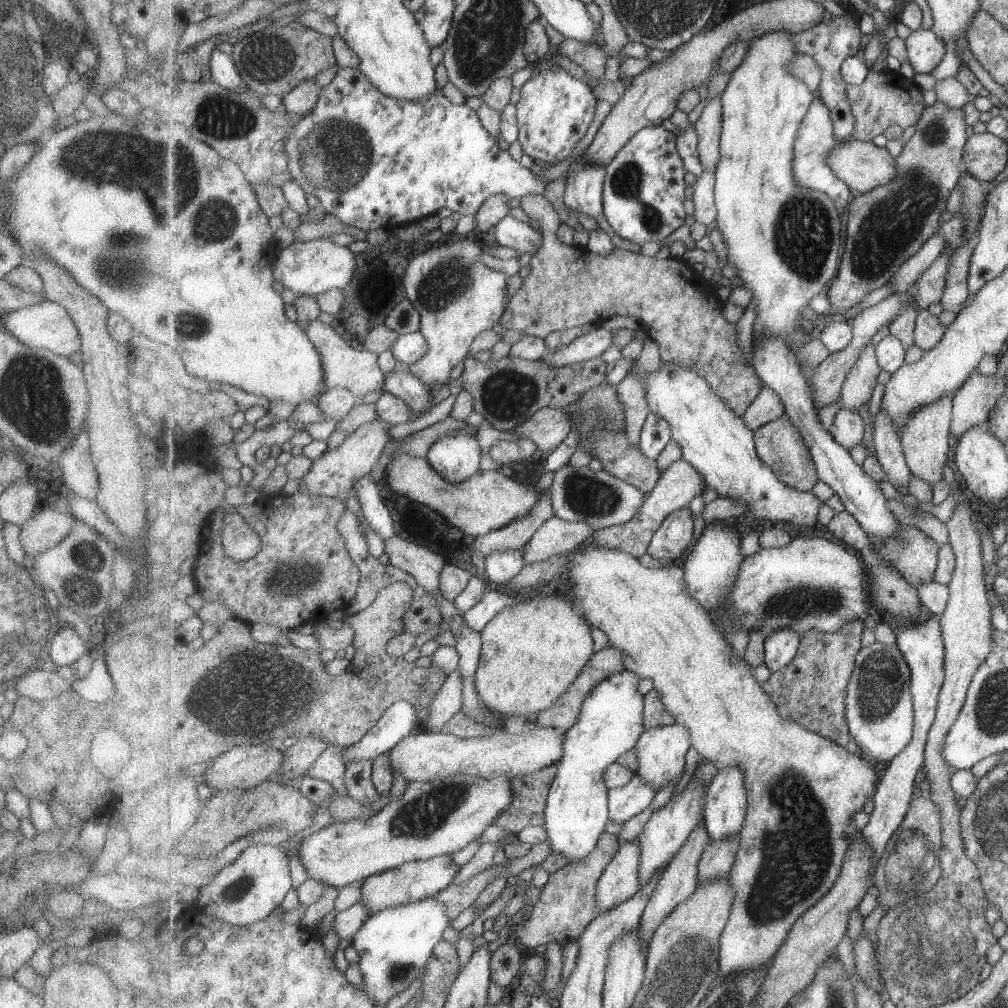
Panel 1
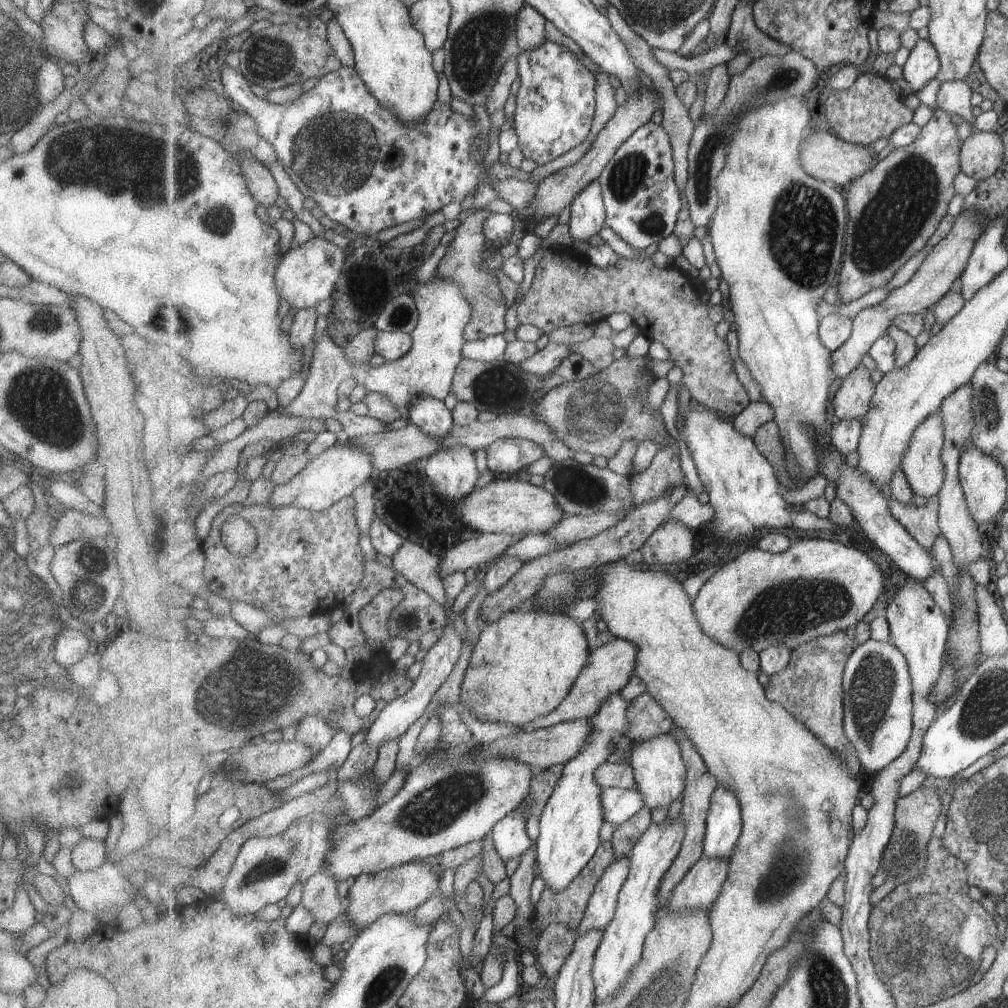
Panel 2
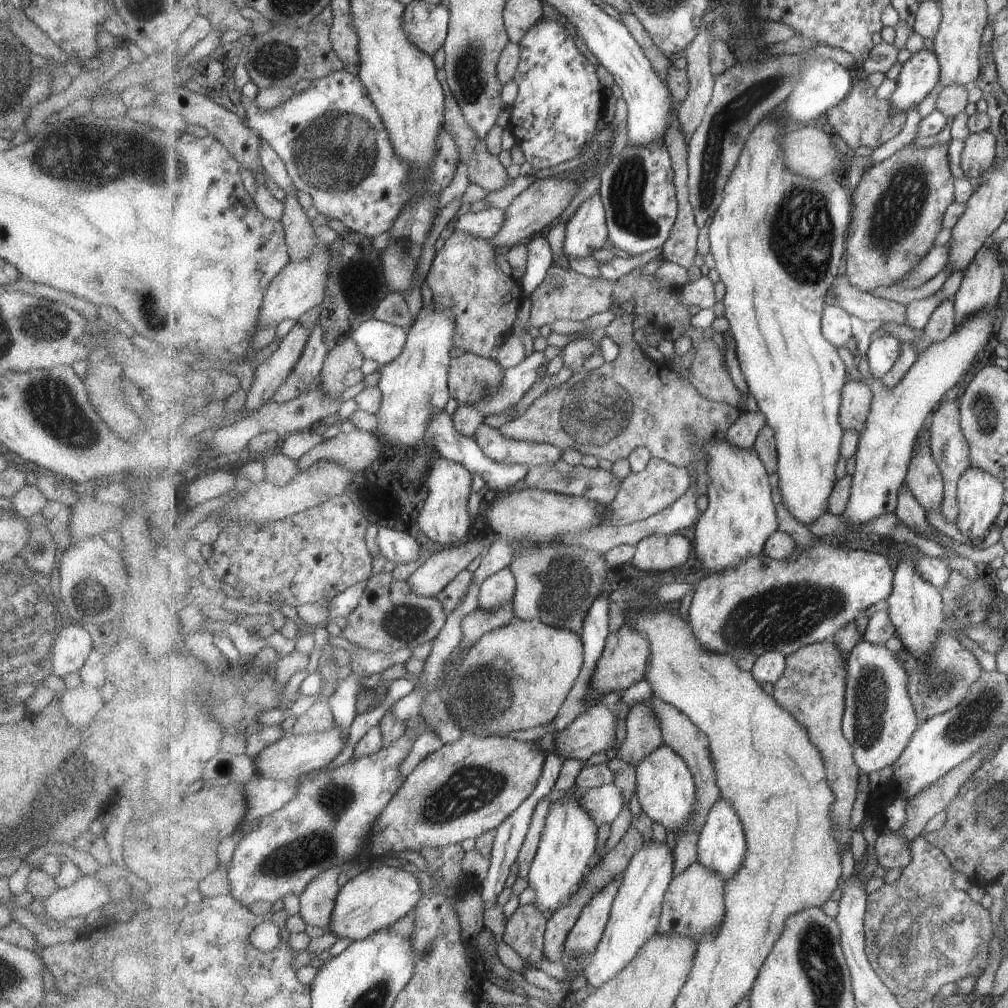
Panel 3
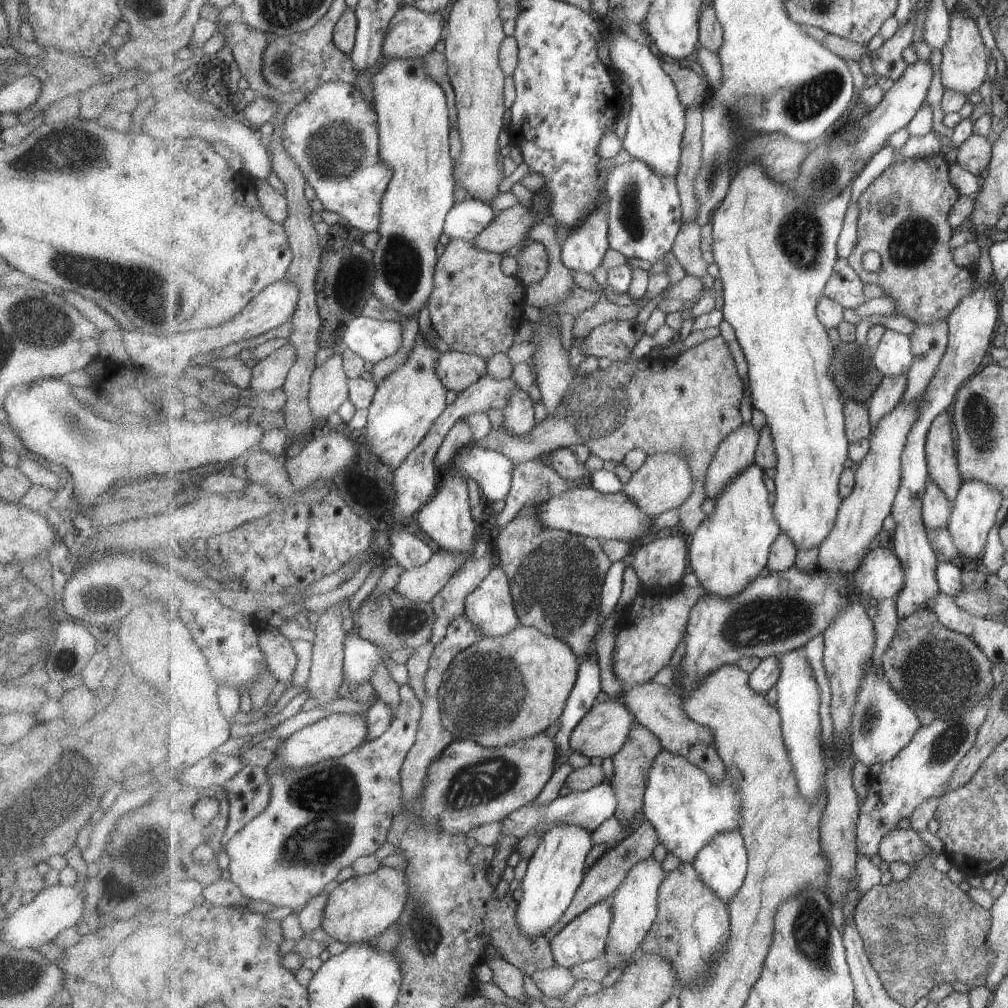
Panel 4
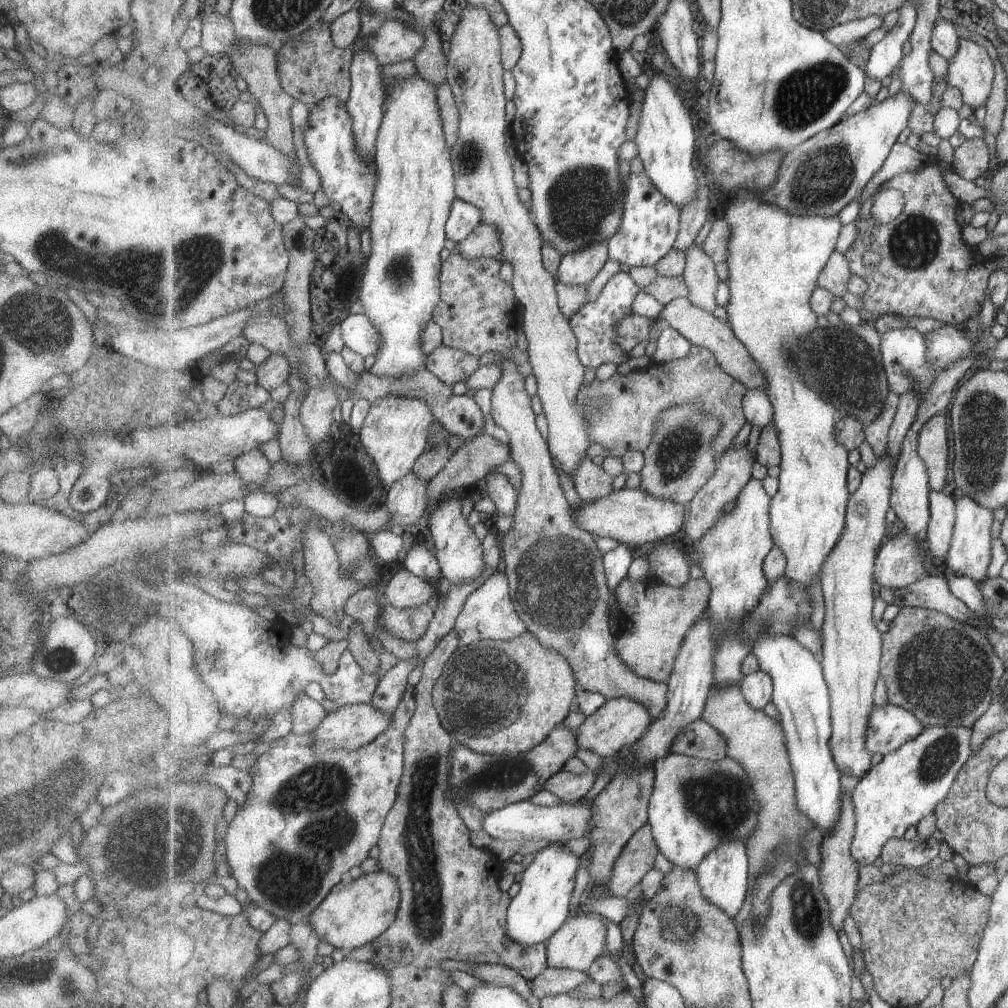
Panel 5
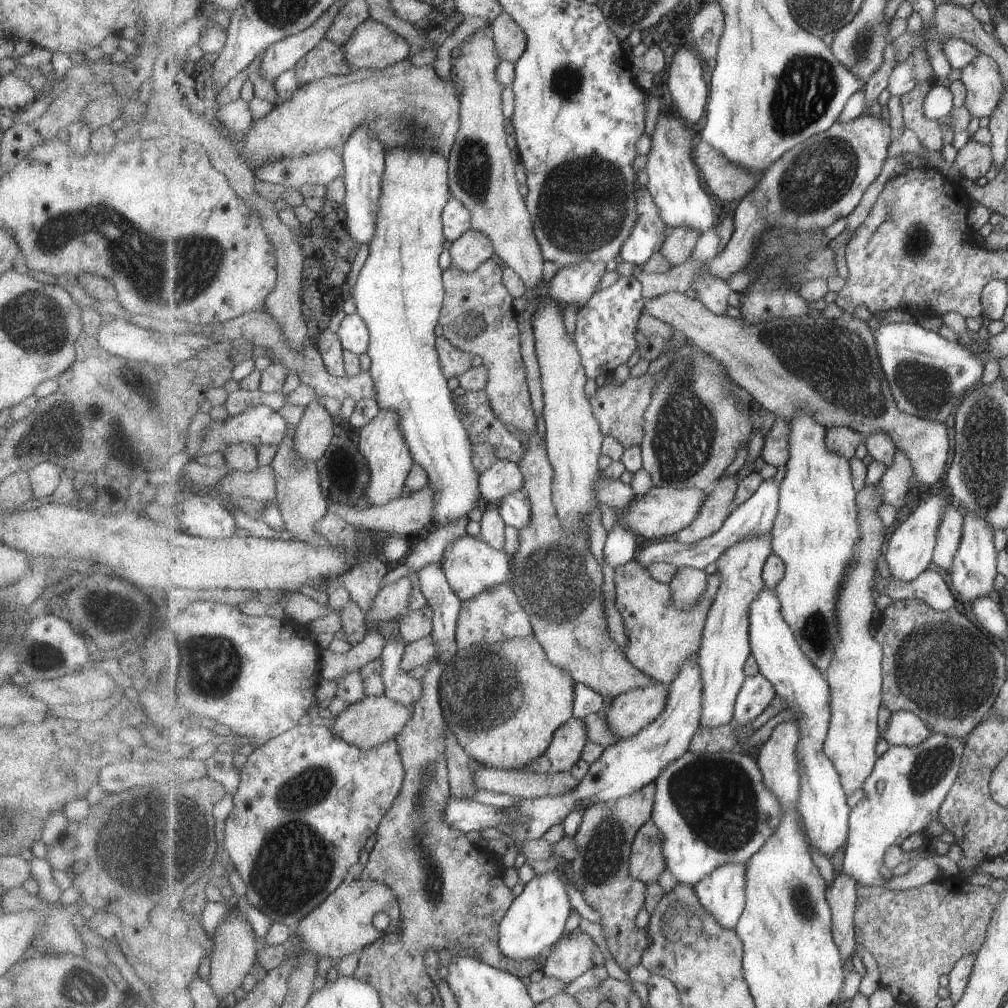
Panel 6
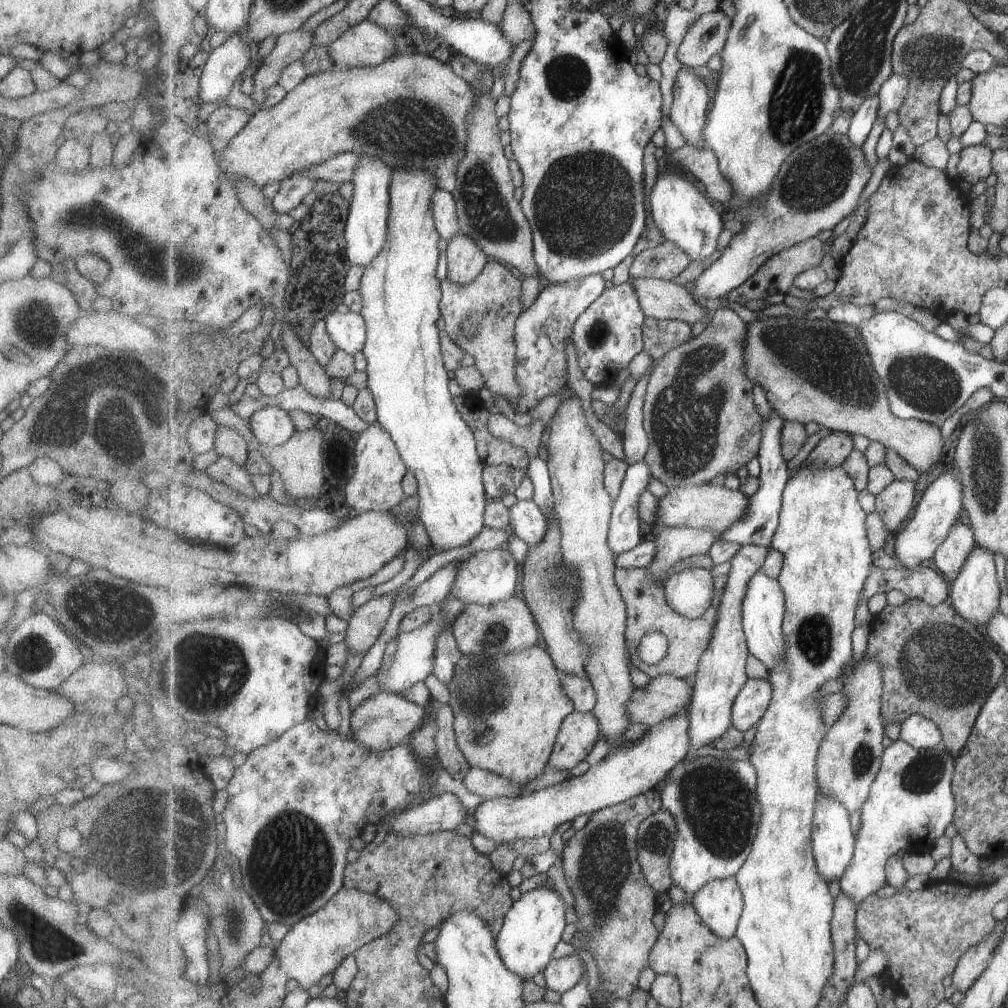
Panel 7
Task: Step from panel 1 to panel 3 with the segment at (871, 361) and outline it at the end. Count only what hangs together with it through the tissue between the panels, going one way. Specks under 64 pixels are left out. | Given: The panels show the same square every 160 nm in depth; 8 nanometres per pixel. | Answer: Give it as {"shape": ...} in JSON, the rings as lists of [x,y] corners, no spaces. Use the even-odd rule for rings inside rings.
{"shape":[[[849,379],[842,390],[840,420],[845,431],[866,428],[874,402],[874,393],[865,381]]]}

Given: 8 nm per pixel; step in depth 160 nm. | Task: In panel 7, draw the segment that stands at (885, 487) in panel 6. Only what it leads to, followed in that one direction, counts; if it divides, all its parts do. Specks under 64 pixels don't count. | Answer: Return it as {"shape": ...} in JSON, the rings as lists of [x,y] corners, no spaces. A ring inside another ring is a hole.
{"shape":[[[896,479],[876,496],[876,512],[883,518],[889,532],[899,530],[914,516],[917,490],[911,480]]]}

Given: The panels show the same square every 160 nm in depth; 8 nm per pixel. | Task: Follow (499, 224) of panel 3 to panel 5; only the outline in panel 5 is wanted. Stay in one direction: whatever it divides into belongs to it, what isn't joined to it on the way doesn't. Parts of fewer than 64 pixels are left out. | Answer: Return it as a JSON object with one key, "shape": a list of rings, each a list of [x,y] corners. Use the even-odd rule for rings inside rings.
{"shape":[[[455,199],[450,220],[446,224],[447,238],[459,244],[475,232],[475,229],[482,223],[482,218],[483,213],[478,206],[463,199]]]}

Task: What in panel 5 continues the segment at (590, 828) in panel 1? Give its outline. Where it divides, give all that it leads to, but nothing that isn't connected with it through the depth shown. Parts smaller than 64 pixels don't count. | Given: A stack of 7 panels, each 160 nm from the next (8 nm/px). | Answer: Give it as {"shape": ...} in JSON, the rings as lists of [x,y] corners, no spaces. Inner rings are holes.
{"shape":[[[565,841],[549,842],[544,849],[536,853],[536,858],[522,874],[519,892],[512,898],[509,905],[507,934],[521,944],[533,946],[546,943],[571,917],[569,910],[571,910],[571,898],[573,898],[573,890],[575,890],[580,856],[571,852],[563,842]]]}

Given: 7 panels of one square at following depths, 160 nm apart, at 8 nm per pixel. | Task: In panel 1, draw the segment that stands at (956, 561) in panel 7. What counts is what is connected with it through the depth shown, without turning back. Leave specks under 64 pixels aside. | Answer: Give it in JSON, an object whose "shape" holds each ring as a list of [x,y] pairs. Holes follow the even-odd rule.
{"shape":[[[952,393],[934,404],[923,406],[909,418],[906,426],[903,425],[899,430],[909,468],[915,476],[929,483],[930,486],[943,478],[943,471],[949,464],[947,460],[949,460],[949,452],[951,452],[951,442],[949,440],[953,436],[951,426],[955,398],[956,393]]]}

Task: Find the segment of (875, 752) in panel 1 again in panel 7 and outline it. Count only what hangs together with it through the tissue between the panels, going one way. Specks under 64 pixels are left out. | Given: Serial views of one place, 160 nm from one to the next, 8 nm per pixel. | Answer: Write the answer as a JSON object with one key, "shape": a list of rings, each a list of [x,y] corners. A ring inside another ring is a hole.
{"shape":[[[915,714],[902,723],[901,739],[909,742],[916,750],[930,750],[943,746],[941,728],[933,720]]]}

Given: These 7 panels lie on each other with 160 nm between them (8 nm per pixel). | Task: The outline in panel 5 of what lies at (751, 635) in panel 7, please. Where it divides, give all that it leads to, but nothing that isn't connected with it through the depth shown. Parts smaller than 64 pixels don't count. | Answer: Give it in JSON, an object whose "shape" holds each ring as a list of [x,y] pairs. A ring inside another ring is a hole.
{"shape":[[[771,632],[762,635],[761,640],[753,647],[760,667],[768,672],[774,682],[772,703],[780,714],[784,728],[786,747],[790,756],[792,769],[796,778],[796,801],[802,810],[820,829],[830,831],[838,824],[842,814],[843,784],[841,784],[840,766],[835,762],[830,745],[832,737],[832,702],[830,688],[827,684],[821,660],[797,638],[789,635],[777,635]]]}

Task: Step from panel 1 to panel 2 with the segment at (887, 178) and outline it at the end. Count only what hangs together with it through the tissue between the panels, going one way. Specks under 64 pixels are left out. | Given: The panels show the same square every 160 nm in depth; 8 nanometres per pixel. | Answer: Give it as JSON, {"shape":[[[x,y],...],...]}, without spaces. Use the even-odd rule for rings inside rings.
{"shape":[[[831,130],[816,131],[802,142],[802,165],[815,178],[828,181],[834,186],[850,186],[855,179],[867,174],[877,166],[877,152],[871,146],[847,142]]]}

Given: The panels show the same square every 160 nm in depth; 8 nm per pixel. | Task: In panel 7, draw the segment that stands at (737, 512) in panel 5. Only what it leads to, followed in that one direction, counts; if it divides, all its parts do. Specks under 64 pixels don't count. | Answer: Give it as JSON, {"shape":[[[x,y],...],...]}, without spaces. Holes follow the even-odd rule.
{"shape":[[[746,545],[730,561],[733,568],[729,580],[725,582],[726,589],[722,605],[719,606],[719,622],[715,626],[710,648],[703,654],[699,672],[693,679],[694,697],[689,708],[692,749],[712,745],[723,738],[727,730],[734,725],[734,703],[749,680],[746,667],[751,656],[743,628],[743,600],[747,597],[751,578],[762,570],[763,564],[767,561],[767,554],[770,554],[770,548],[767,546]]]}

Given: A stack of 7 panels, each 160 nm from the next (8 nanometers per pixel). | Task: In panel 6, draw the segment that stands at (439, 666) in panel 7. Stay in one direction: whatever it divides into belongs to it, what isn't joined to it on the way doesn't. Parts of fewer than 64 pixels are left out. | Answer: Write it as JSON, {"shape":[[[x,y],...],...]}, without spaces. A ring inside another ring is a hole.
{"shape":[[[433,563],[418,570],[423,594],[434,612],[433,638],[437,643],[437,659],[447,664],[460,649],[456,630],[463,601],[451,588],[449,579],[440,563]]]}

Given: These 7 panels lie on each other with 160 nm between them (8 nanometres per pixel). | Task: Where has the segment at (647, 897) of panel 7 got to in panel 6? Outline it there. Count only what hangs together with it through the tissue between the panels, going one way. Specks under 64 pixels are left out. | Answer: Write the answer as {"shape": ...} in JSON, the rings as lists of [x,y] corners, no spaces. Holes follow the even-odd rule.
{"shape":[[[651,783],[632,795],[589,805],[574,835],[579,854],[571,862],[573,880],[583,889],[586,901],[600,912],[607,950],[625,972],[642,962],[643,953],[652,943],[647,927],[637,928],[635,924],[641,908],[646,906],[648,888],[630,875],[630,856],[636,834],[652,819],[657,792]]]}

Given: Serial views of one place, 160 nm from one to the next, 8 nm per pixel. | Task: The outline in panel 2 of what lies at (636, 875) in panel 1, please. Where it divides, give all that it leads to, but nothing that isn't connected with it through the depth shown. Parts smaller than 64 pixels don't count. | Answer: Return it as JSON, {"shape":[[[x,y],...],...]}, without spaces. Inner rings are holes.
{"shape":[[[630,857],[617,859],[610,864],[599,879],[588,902],[579,933],[605,930],[618,909],[619,893],[630,876]]]}

